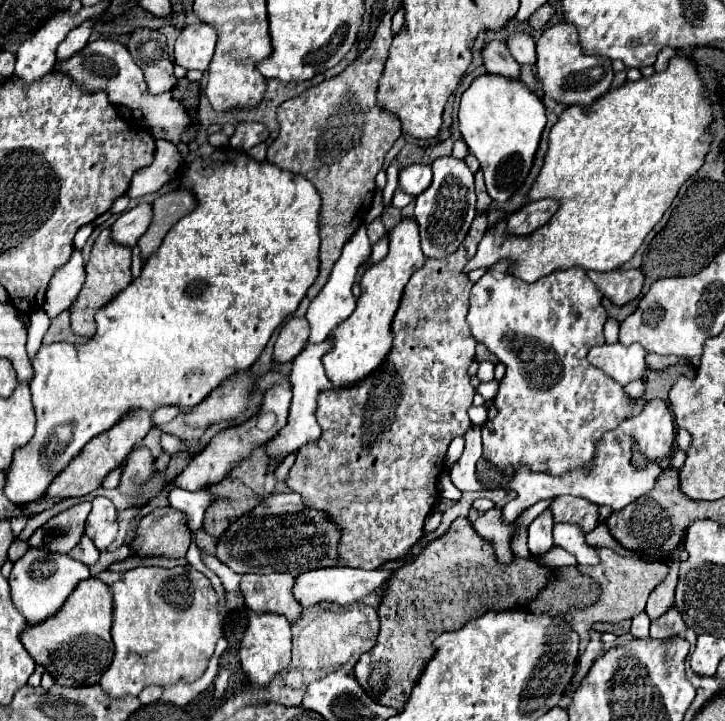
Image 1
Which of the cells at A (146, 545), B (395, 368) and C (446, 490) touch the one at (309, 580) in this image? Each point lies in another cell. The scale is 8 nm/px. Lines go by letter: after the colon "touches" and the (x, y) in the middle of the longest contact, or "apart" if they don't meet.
A: apart
B: touches (356, 568)
C: apart

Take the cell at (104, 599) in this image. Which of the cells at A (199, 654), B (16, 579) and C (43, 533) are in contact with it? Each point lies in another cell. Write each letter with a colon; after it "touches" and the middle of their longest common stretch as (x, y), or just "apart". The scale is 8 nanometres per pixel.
A: touches (111, 634)
B: touches (62, 604)
C: apart

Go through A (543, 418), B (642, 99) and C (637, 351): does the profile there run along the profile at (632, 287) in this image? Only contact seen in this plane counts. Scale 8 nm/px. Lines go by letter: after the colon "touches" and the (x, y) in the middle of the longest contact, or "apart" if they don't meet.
A: touches (593, 283)
B: touches (602, 271)
C: apart

